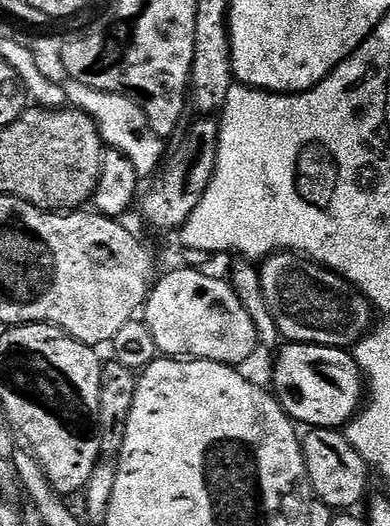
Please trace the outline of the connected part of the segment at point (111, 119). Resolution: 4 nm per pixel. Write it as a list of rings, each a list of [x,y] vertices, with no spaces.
[[[39,36],[28,39],[26,46],[31,48],[31,54],[34,56],[39,72],[43,73],[43,76],[47,76],[53,81],[64,79],[61,82],[61,87],[64,90],[66,101],[74,109],[84,111],[97,123],[102,141],[112,149],[123,151],[127,158],[131,160],[131,164],[135,165],[135,170],[139,172],[141,177],[149,178],[149,175],[160,166],[167,144],[164,139],[161,139],[155,133],[141,106],[124,94],[99,91],[83,84],[81,81],[68,77],[64,62],[64,40],[62,41],[55,36]]]

